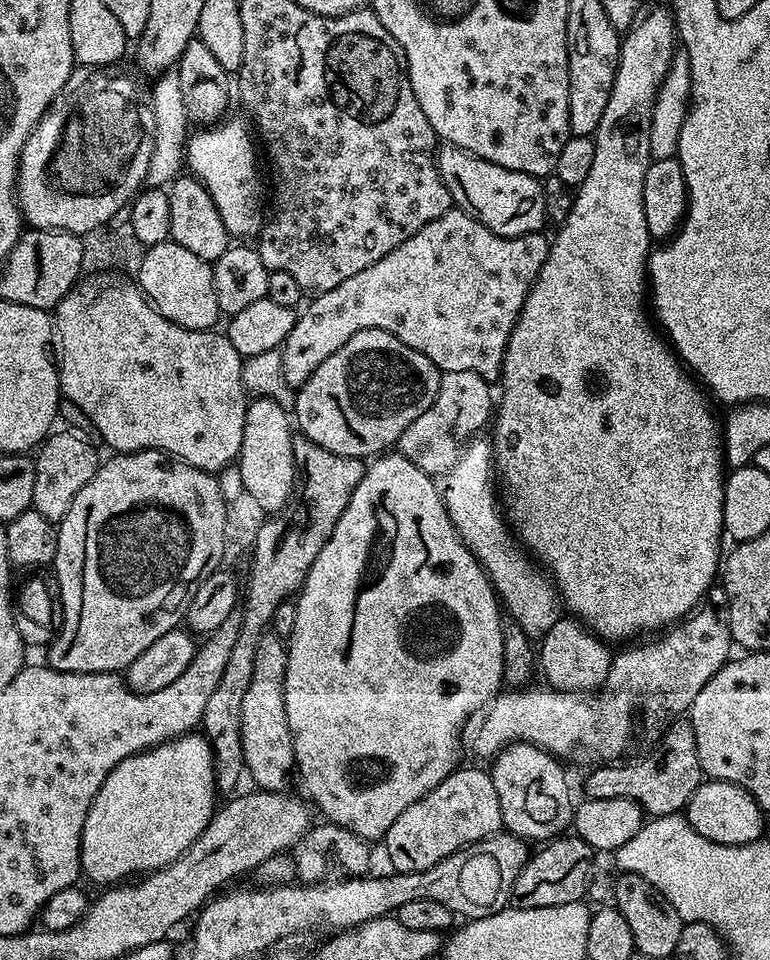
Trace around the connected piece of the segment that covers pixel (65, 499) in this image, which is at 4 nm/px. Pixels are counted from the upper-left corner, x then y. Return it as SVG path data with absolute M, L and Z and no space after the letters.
M72 430L64 431L68 432L53 431L44 443L39 445L34 456L32 508L53 522L59 522L67 516L70 506L76 501L78 490L82 490L82 486L86 486L86 482L94 478L102 463L101 457L96 457L95 450L88 445L89 441L85 437Z

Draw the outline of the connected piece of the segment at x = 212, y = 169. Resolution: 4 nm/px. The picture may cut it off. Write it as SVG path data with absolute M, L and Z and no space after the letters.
M243 119L227 120L201 127L196 130L200 132L193 131L189 135L186 145L186 168L197 180L203 182L210 198L214 198L214 206L218 206L218 214L229 237L256 238L259 237L266 219L265 205L264 208L260 205L260 168L256 165L258 148L250 135L249 125Z

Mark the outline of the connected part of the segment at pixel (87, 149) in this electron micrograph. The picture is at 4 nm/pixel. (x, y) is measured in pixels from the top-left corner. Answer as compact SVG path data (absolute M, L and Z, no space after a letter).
M120 66L73 67L66 86L44 111L20 151L16 199L20 201L23 219L27 223L29 220L33 229L46 228L49 232L85 234L95 228L103 229L110 222L107 220L122 212L120 204L139 183L144 168L150 164L150 154L154 154L154 110L146 88Z

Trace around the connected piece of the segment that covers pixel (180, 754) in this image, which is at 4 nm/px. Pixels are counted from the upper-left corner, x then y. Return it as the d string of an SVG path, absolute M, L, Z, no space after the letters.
M185 734L183 736L177 736L175 740L167 740L164 744L157 744L155 748L145 748L143 752L137 752L135 756L131 756L130 758L126 758L121 762L118 766L114 766L114 770L111 774L106 778L106 782L102 782L102 786L98 790L98 794L94 798L94 802L90 806L90 810L88 811L88 817L86 818L86 822L84 823L84 829L82 830L82 838L80 839L80 866L85 877L89 876L90 879L93 880L96 884L104 884L103 886L112 886L117 882L123 881L125 878L123 876L128 876L131 872L140 872L139 874L151 874L159 869L167 868L168 865L174 863L177 858L180 857L183 852L187 852L188 848L194 841L199 838L201 834L206 830L206 826L210 821L212 821L212 817L214 813L217 811L218 803L216 804L216 800L218 801L218 791L216 786L216 761L212 756L212 747L208 744L208 741L204 739L203 735L200 734Z

